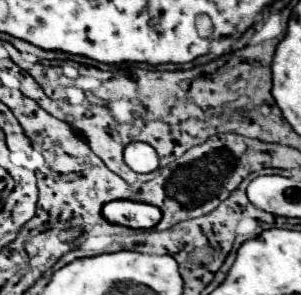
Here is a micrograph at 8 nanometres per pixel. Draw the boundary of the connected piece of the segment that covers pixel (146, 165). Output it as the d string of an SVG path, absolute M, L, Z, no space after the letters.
M131 142L125 148L125 164L133 170L133 172L153 172L159 168L159 158L155 154L155 150L145 144L145 142Z

